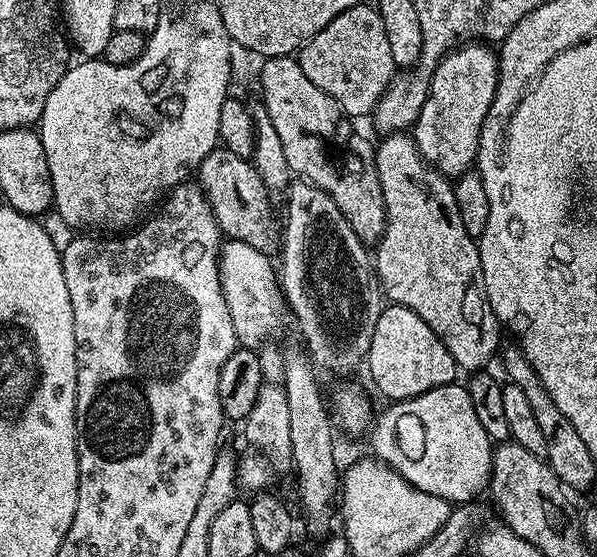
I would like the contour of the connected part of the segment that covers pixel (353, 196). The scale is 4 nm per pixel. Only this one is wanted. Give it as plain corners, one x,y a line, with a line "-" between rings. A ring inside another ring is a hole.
296,56
270,57
262,60
261,64
261,97
260,100
265,106
267,115
271,115
271,123
275,123
275,132
279,135
279,140
283,143
283,155
287,155
287,163
294,174
300,175
304,180
312,185
317,185
331,199
335,199
335,207
343,211
343,219
351,223
351,231
366,246
376,246
381,240
381,234
385,232
385,196
383,187
379,183
377,174
377,159
374,146
369,146
369,141
359,134
353,133
353,129
348,120
343,116
339,103
327,95
327,91
319,91
307,75
303,75
303,67
-
324,141
337,141
341,148
341,154
337,158
327,157
325,153

